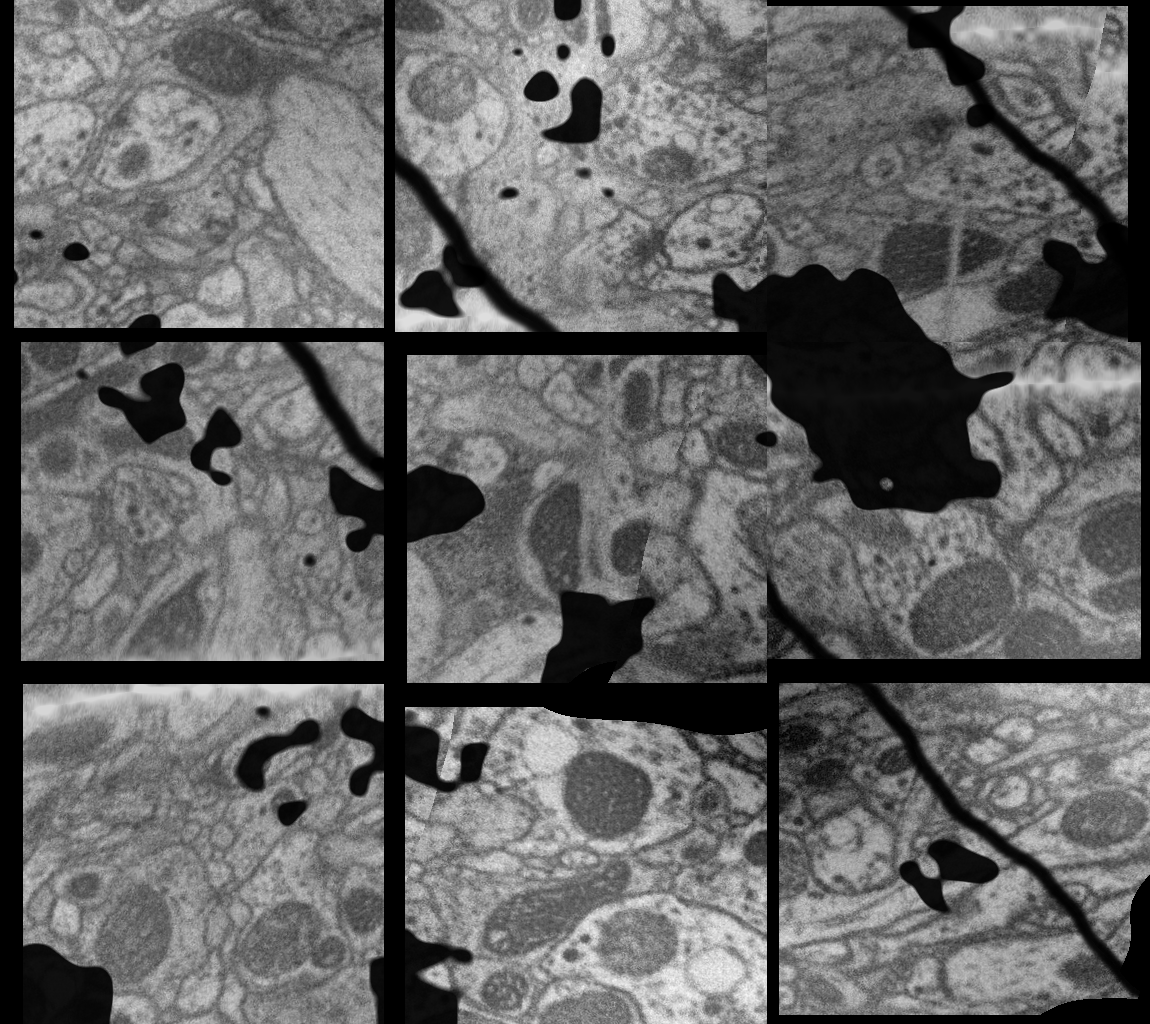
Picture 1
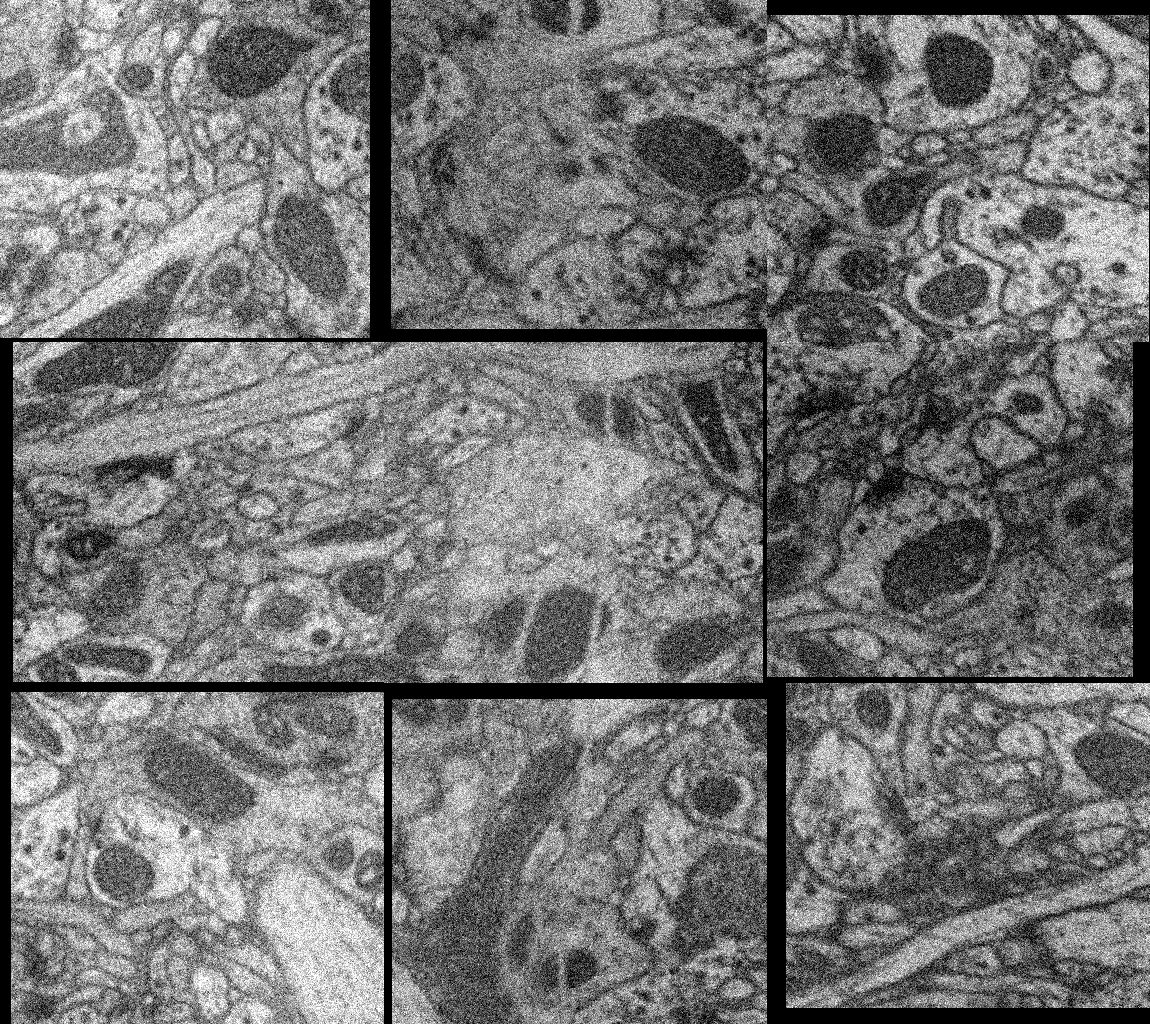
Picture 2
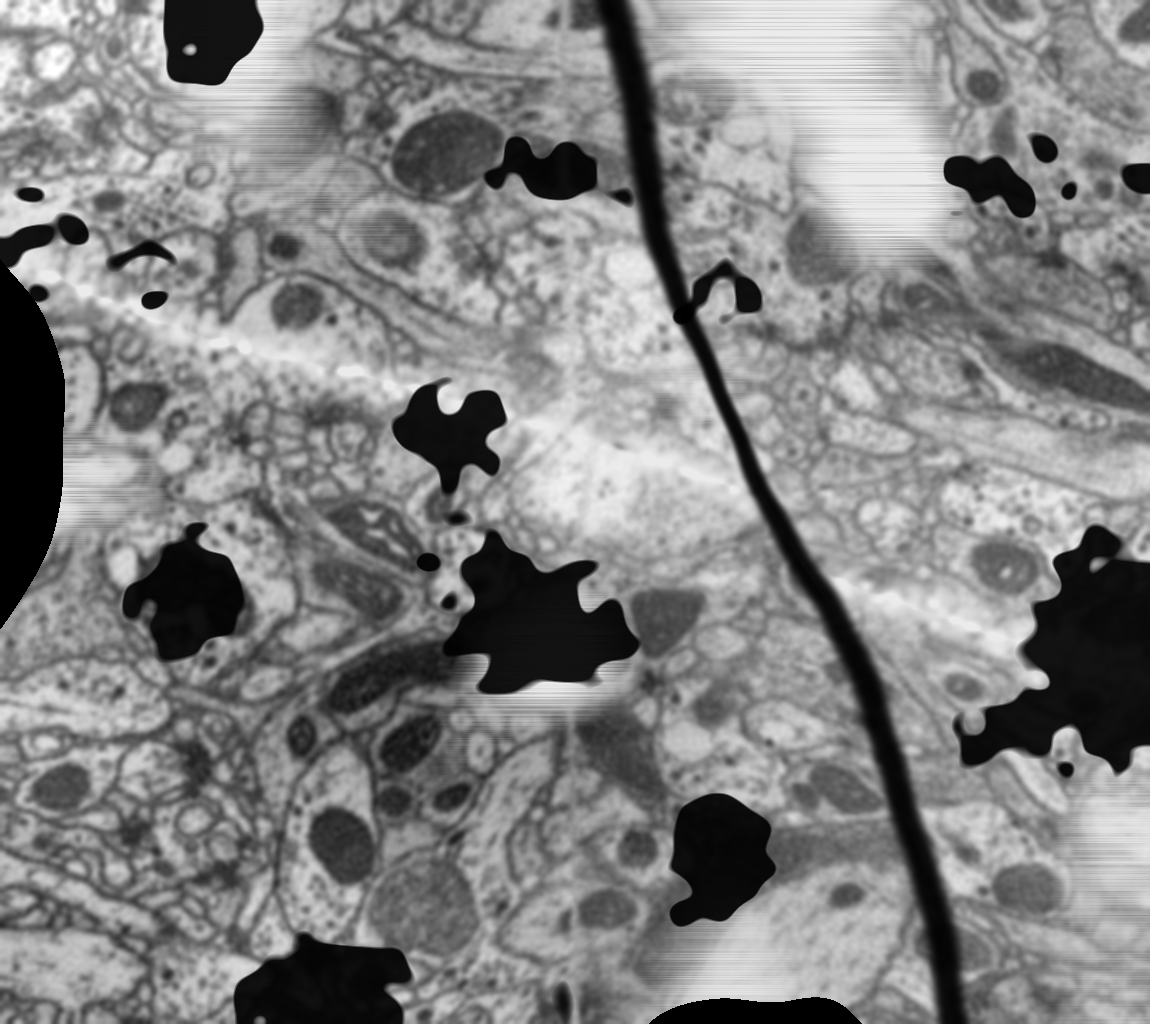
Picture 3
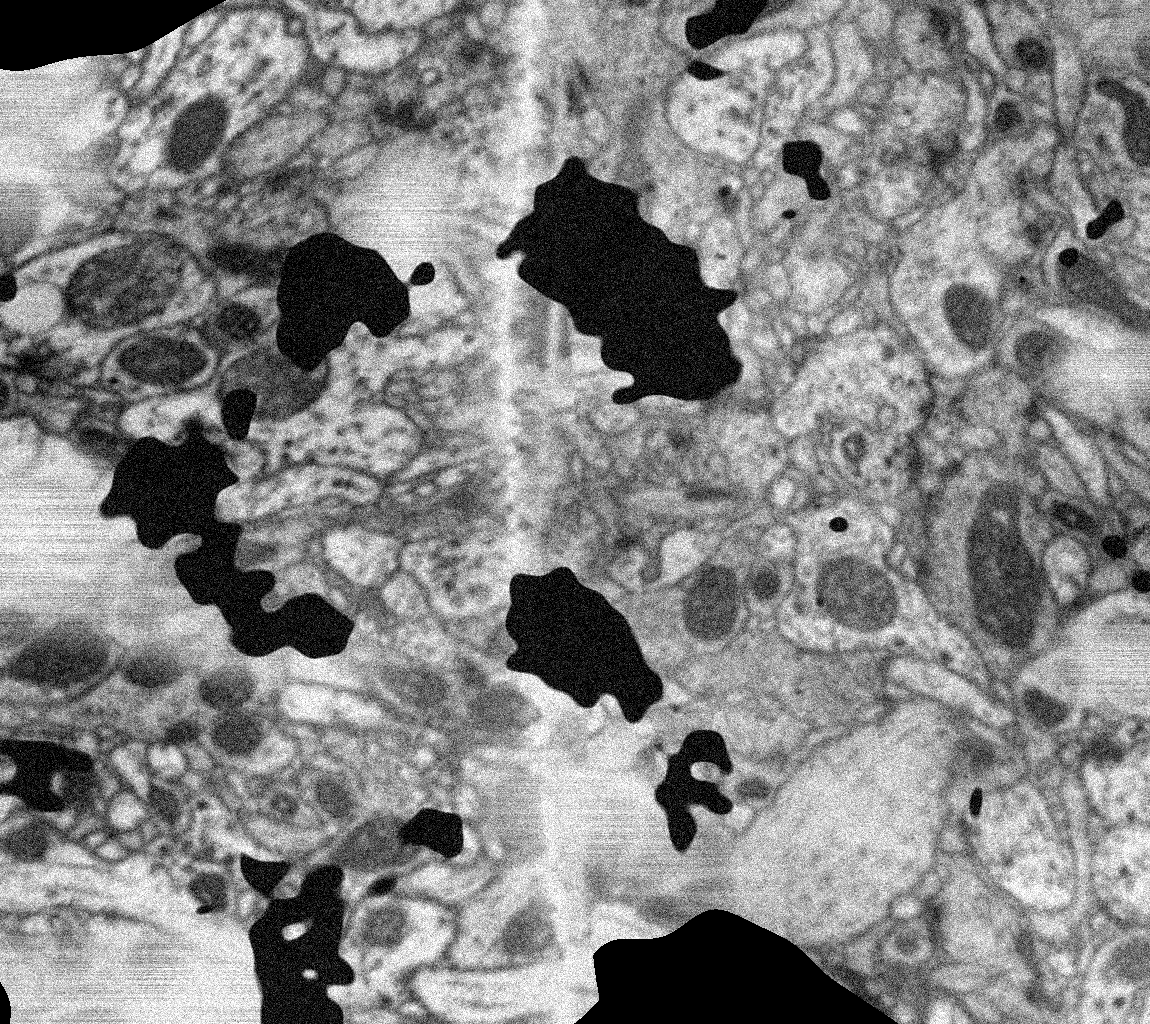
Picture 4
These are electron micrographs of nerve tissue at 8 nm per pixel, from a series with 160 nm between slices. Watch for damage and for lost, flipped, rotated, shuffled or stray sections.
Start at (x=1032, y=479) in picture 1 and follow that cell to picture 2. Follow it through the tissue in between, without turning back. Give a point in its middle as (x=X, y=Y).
(x=1068, y=325)

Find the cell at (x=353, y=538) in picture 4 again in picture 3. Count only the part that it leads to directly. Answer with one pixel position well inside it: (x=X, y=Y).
(x=351, y=476)

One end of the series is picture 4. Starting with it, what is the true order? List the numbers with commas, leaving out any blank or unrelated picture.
4, 1, 2, 3

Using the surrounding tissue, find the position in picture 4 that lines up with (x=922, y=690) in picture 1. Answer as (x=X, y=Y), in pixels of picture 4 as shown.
(x=211, y=682)

